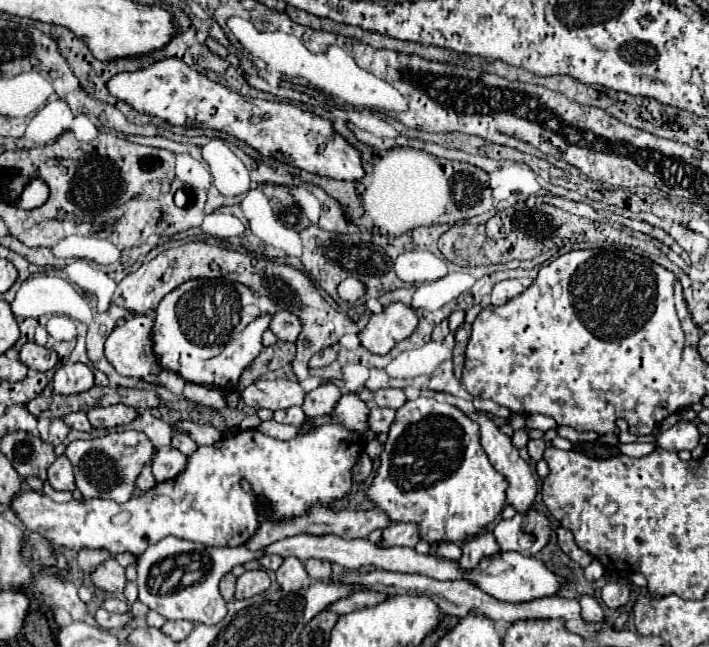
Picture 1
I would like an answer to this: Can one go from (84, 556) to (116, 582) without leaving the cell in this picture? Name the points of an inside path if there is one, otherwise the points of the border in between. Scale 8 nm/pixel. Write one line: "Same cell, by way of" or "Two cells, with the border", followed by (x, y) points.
Two cells, with the border (88, 577), (93, 572), (95, 572), (97, 566), (100, 566), (101, 564), (103, 564), (103, 562), (106, 562), (107, 560), (114, 559)

